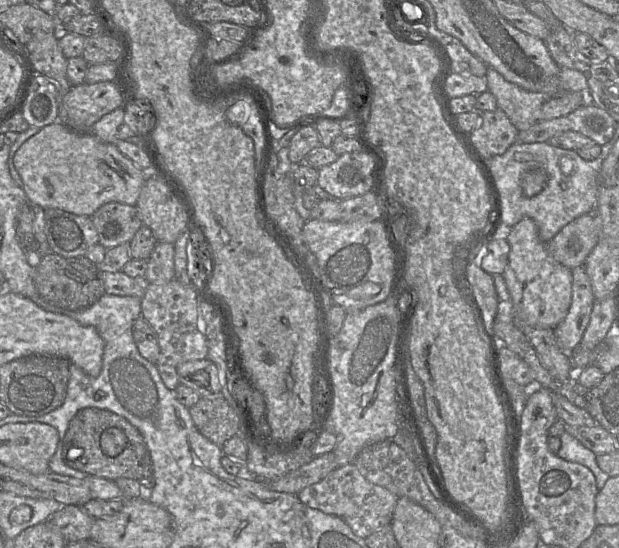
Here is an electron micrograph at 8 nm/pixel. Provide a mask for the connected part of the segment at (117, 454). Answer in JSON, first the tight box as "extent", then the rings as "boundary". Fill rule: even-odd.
{"extent":[62,407,153,481],"boundary":[[[87,407],[70,420],[62,449],[63,462],[88,476],[115,481],[127,478],[140,481],[153,476],[149,449],[140,433],[125,417],[107,409]]]}

